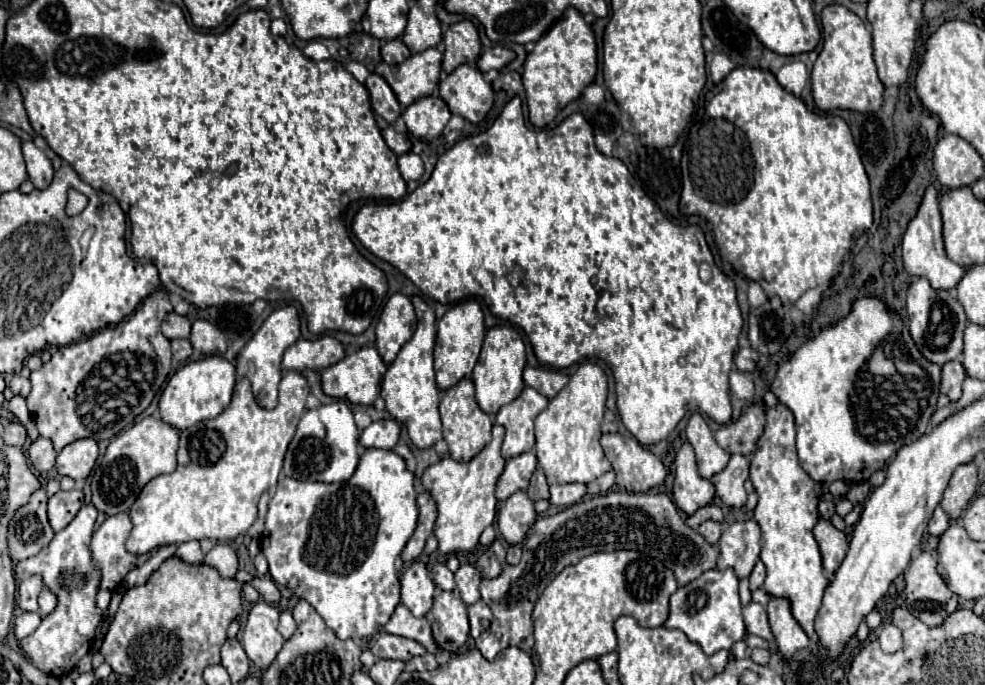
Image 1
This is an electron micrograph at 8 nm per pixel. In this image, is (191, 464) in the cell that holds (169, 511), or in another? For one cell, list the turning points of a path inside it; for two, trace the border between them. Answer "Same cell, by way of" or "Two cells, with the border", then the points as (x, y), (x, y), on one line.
Same cell, by way of (176, 486)

